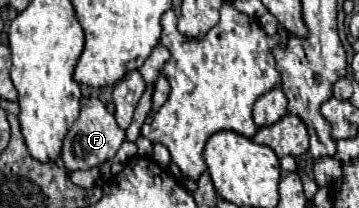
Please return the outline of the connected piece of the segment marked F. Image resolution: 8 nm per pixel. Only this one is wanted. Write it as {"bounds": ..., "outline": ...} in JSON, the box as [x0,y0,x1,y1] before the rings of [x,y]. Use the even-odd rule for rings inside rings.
{"bounds":[61,97,125,171],"outline":[[[83,97],[81,115],[77,117],[77,121],[71,125],[71,129],[65,135],[61,157],[69,171],[89,169],[113,159],[123,141],[125,141],[125,131],[119,129],[119,125],[115,123],[115,117],[107,111],[105,103],[101,103],[99,97]]]}

